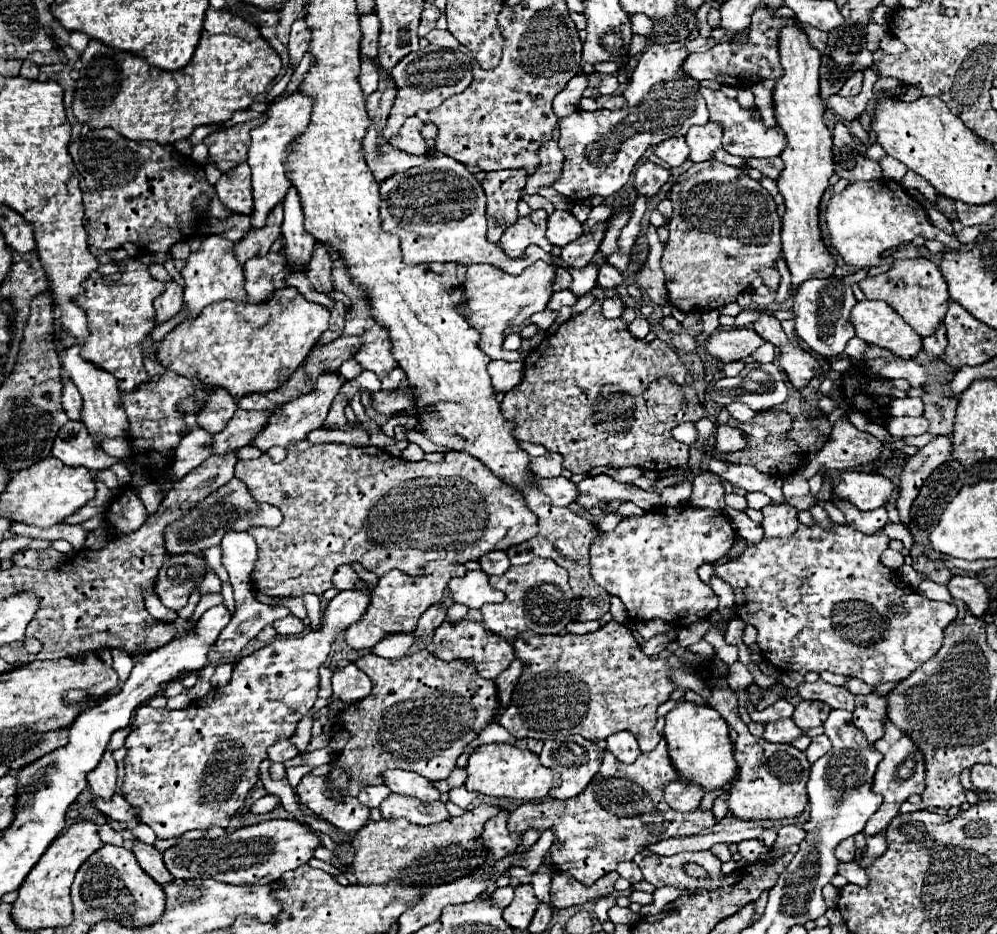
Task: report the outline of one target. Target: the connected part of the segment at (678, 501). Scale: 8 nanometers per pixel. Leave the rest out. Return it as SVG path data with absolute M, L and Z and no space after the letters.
M685 479L681 485L667 487L661 493L661 507L683 507L687 505L687 499L691 495L691 481Z

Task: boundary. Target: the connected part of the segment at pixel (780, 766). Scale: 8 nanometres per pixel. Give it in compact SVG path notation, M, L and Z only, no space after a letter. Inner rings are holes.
M733 715L727 721L739 737L735 741L735 761L739 765L739 773L733 789L727 795L727 807L737 819L793 819L807 805L807 779L809 779L809 761L803 751L793 745L769 743L761 737L749 733L747 725Z

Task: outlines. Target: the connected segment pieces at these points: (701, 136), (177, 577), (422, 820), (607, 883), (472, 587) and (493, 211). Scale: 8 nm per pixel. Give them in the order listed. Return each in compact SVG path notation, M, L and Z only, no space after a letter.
M709 121L699 127L691 127L689 133L685 135L685 139L691 149L689 159L695 163L715 159L715 161L721 161L721 163L727 163L733 167L745 167L745 161L741 157L733 157L723 149L721 125L717 125L715 121Z
M181 553L177 557L167 557L157 577L157 595L167 609L179 611L187 605L195 583L203 575L203 553Z
M391 793L381 803L381 815L385 819L407 819L415 825L433 825L449 819L449 811L443 801L415 801L413 797L401 797Z
M557 871L557 875L551 879L551 907L563 909L569 905L587 903L593 897L609 895L613 891L613 883L619 879L617 871L607 873L605 877L599 877L593 885L583 885L573 879L567 871Z
M467 571L465 577L453 577L449 581L449 591L455 603L461 603L469 609L481 609L485 603L501 603L505 599L501 591L489 585L489 579L483 571Z
M525 169L489 171L481 181L487 195L487 239L499 243L501 233L517 221L517 201L525 187Z

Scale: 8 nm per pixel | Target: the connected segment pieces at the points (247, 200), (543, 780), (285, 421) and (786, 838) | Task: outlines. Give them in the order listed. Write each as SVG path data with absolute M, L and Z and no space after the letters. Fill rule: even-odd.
M247 163L237 165L229 173L223 173L221 179L215 183L215 191L221 203L233 213L249 215L253 211L253 197L251 197L251 169Z
M491 743L477 747L467 763L467 781L465 787L469 791L479 791L491 797L511 797L523 801L539 801L545 799L551 787L559 785L559 777L539 763L539 757L531 751L523 751L515 745Z
M325 373L321 379L317 379L315 389L313 389L311 393L305 393L305 395L293 399L293 403L291 403L291 401L285 403L285 407L281 409L281 413L273 415L273 417L269 419L269 425L265 425L265 431L261 431L251 443L257 445L257 447L265 453L267 449L271 449L271 447L275 447L275 445L287 449L289 445L295 445L297 441L305 439L309 431L313 431L313 429L317 429L317 427L323 427L325 415L327 415L327 411L329 411L333 399L335 399L335 395L337 395L337 391L339 391L339 387L341 387L343 383L345 383L345 379L343 379L339 373Z
M783 825L777 831L777 841L773 843L773 851L783 851L791 845L799 845L805 839L805 831L797 825Z

